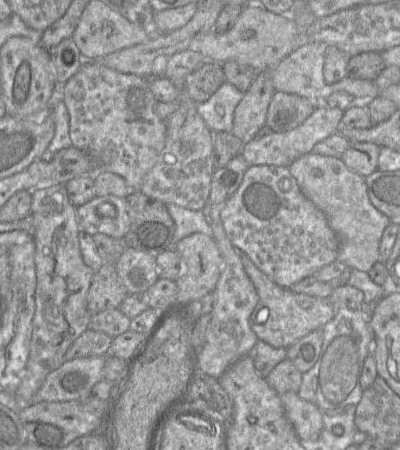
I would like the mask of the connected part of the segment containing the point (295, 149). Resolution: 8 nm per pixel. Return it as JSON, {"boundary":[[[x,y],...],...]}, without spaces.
{"boundary":[[[318,104],[313,113],[298,127],[282,132],[271,133],[261,138],[246,138],[240,155],[247,165],[289,167],[295,160],[312,151],[314,146],[339,131],[344,111]]]}

